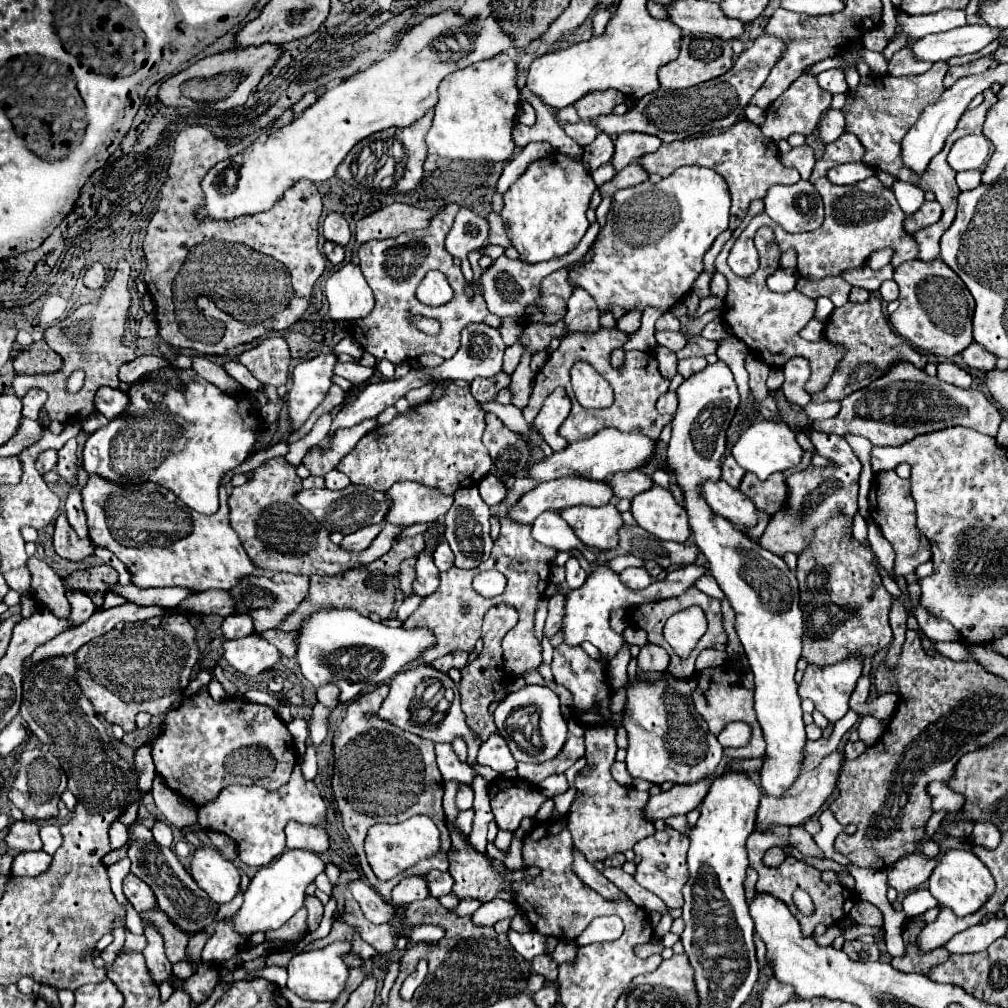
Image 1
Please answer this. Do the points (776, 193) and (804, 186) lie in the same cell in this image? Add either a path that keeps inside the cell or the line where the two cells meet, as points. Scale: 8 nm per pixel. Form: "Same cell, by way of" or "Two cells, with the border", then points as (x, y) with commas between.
Same cell, by way of (790, 191)

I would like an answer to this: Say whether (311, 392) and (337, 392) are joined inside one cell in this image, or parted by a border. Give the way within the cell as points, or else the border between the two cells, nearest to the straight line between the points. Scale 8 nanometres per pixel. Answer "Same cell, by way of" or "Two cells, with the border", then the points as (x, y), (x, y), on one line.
Two cells, with the border (294, 430), (299, 430), (305, 424), (309, 415), (321, 404), (331, 385), (334, 384)

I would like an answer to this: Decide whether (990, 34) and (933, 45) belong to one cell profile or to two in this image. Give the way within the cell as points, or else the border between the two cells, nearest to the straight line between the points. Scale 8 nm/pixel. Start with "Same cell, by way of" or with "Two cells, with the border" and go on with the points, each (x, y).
Same cell, by way of (975, 35)

